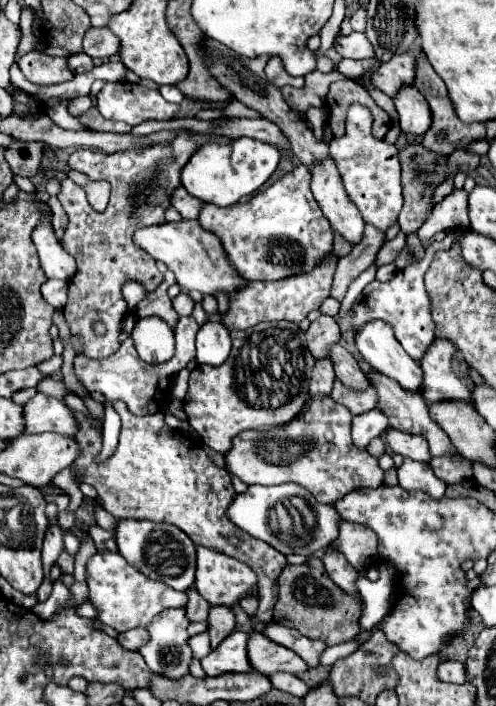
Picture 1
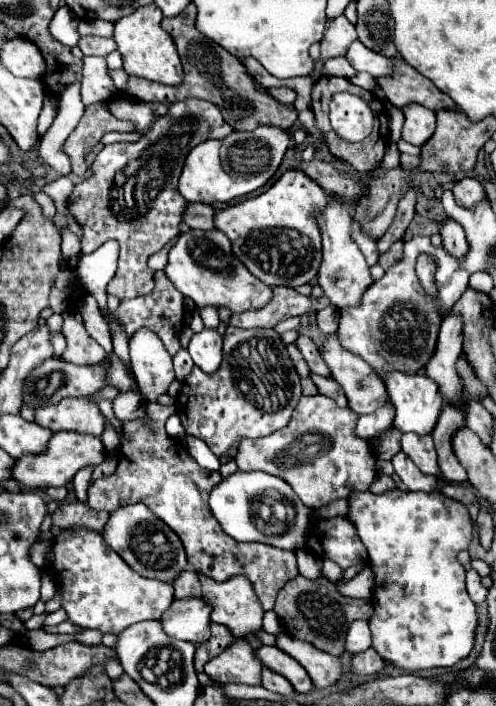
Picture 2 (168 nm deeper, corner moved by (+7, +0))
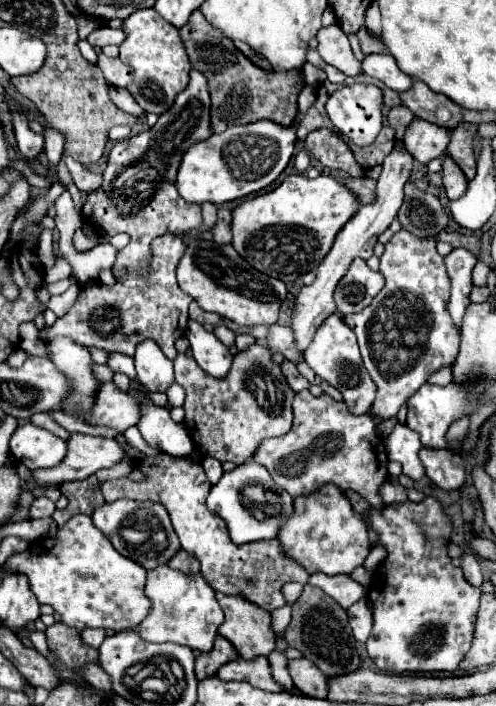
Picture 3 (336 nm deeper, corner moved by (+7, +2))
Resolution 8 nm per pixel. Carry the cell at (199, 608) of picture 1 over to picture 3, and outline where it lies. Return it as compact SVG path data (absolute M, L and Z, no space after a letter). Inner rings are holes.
M179 549L173 559L169 559L169 565L183 573L199 573L199 561L191 553L185 553L183 549Z

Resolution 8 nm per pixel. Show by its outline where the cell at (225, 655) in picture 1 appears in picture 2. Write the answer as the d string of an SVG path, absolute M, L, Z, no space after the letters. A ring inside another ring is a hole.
M235 639L221 655L213 657L205 665L205 673L217 683L247 683L261 685L261 663L253 657L253 647L245 639Z

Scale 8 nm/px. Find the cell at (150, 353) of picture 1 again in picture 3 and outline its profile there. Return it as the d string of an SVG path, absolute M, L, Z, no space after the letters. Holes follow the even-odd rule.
M143 341L137 345L135 353L135 367L137 367L137 379L141 385L145 385L149 391L165 393L167 387L175 381L173 379L173 361L167 359L153 341Z

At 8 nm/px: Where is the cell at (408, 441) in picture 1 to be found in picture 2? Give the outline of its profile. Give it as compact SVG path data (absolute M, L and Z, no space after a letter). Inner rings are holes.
M401 435L401 451L427 475L437 475L437 453L431 435Z

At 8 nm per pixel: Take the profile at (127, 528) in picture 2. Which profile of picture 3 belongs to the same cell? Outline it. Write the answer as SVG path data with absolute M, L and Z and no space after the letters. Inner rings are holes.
M119 499L119 501L105 503L105 505L97 507L97 511L93 511L91 519L93 519L95 527L111 541L111 545L121 555L137 561L145 569L153 569L157 565L167 563L179 549L179 539L171 527L167 509L159 503ZM159 535L163 535L165 539L161 539Z

